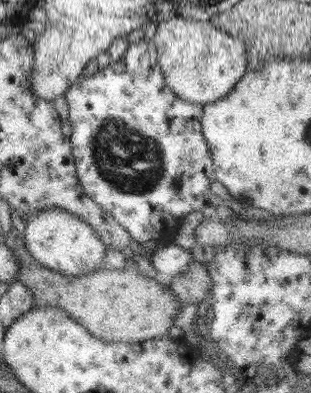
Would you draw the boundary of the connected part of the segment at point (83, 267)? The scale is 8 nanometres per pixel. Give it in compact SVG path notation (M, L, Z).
M44 209L31 214L24 222L23 246L41 267L71 276L88 275L102 268L106 245L100 240L95 228L86 221L62 209Z

